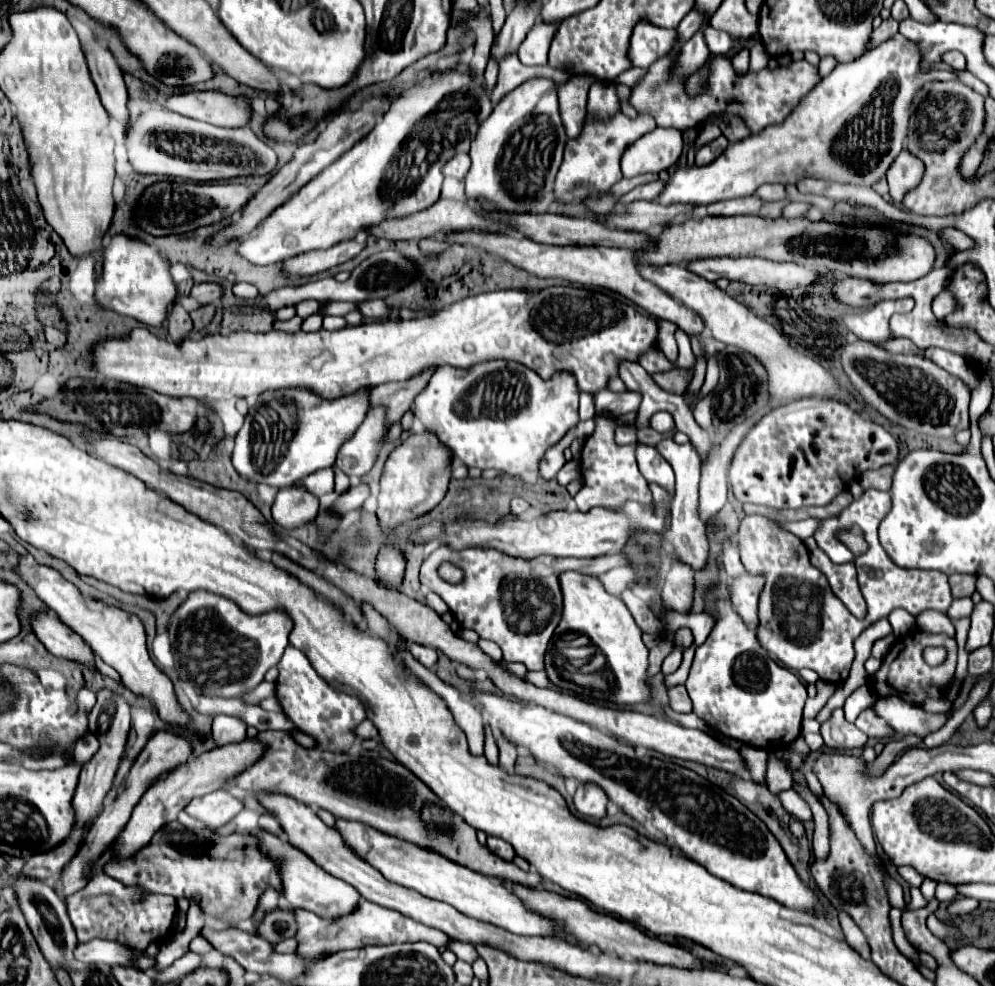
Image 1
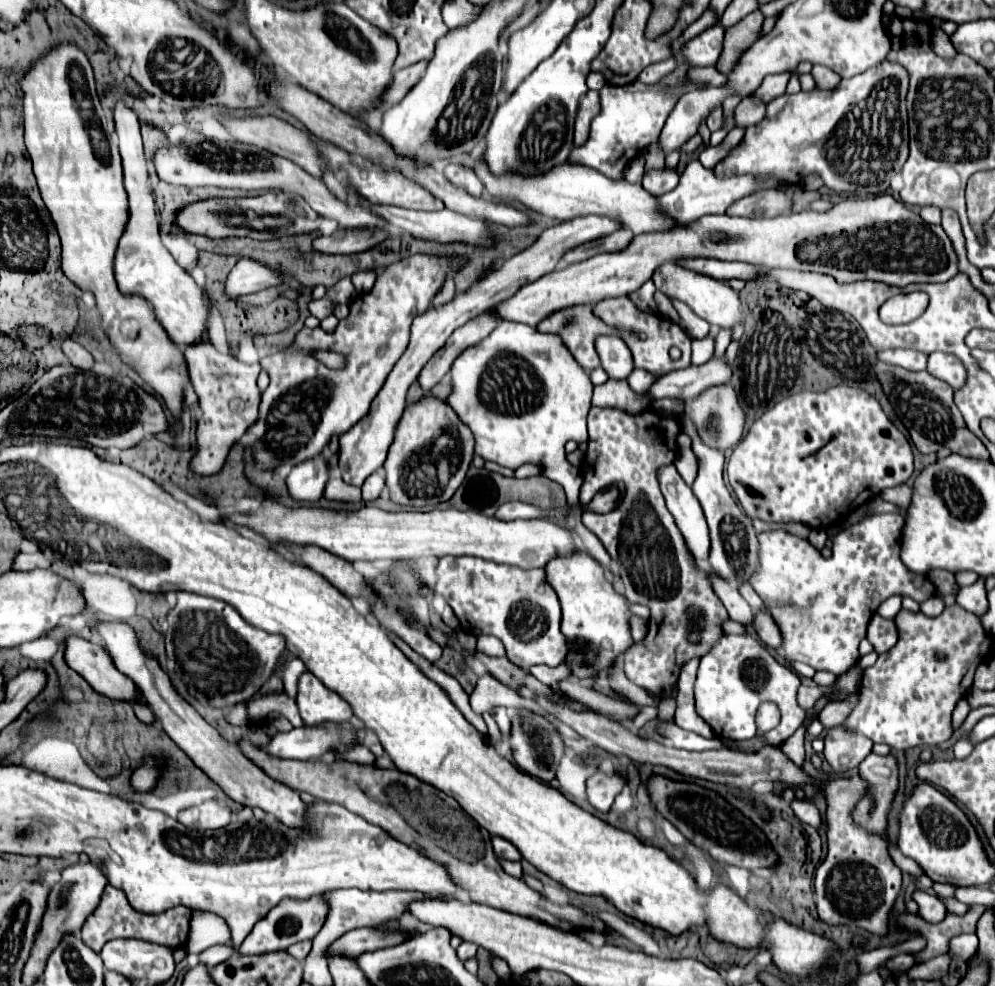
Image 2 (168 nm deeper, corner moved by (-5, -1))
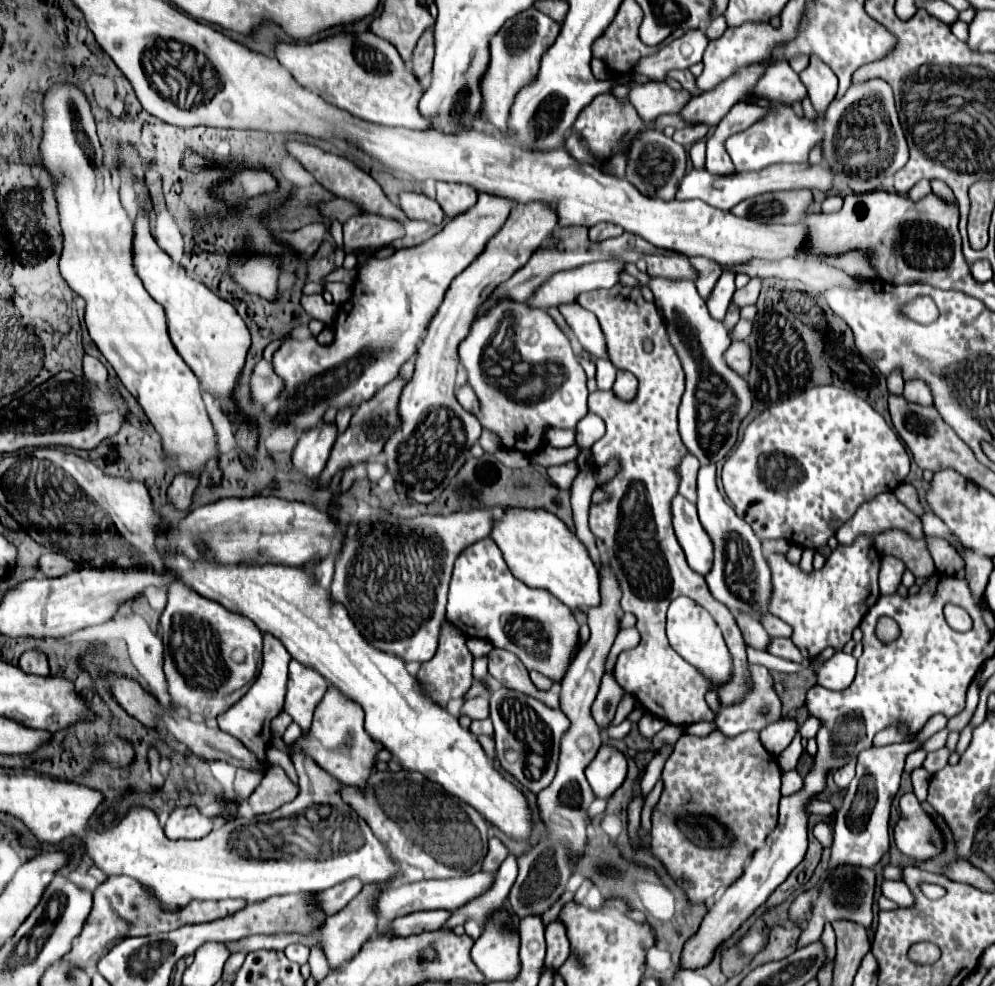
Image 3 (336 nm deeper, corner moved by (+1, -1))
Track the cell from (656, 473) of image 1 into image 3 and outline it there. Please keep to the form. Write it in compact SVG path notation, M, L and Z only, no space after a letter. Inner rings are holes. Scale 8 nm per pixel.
M678 494L672 500L672 520L674 520L678 542L686 554L688 566L694 572L706 576L714 560L712 556L714 546L710 542L710 536L702 530L702 524L698 522L696 506Z

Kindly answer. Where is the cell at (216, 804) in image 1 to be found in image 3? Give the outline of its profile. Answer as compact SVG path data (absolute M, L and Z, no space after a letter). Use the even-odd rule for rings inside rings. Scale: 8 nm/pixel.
M194 806L176 808L164 826L164 834L170 840L180 840L180 838L198 840L210 834L210 830L212 830L212 818L204 816Z

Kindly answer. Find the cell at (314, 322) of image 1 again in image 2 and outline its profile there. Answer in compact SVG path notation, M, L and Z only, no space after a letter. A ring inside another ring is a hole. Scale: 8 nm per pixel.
M342 278L338 284L334 284L326 296L332 300L332 304L348 304L354 298L354 286L350 282L350 278Z

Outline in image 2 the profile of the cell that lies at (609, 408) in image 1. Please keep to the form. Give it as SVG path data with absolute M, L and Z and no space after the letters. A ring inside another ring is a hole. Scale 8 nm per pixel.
M712 358L702 366L688 366L684 370L664 374L646 390L646 394L652 400L680 396L684 400L692 400L696 398L696 394L708 390L708 386L728 384L730 374L730 366L724 362L724 358Z

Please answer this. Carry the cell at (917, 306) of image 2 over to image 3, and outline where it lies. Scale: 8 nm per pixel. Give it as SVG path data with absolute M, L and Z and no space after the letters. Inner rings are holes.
M922 296L922 298L916 298L914 302L906 304L904 314L920 324L930 324L930 322L934 322L934 318L938 318L938 308L934 306L932 298Z

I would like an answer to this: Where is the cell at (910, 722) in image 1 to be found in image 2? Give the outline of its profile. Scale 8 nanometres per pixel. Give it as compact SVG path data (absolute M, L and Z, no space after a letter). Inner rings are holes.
M970 732L962 734L962 736L954 742L954 754L956 754L956 758L958 758L958 760L966 758L972 750L974 750L974 744L970 742Z

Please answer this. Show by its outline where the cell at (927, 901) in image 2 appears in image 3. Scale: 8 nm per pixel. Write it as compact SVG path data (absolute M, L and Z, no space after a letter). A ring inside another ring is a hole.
M884 880L882 882L882 894L886 898L890 898L892 902L896 902L898 906L912 906L914 904L914 896L908 890L908 886L900 880Z

